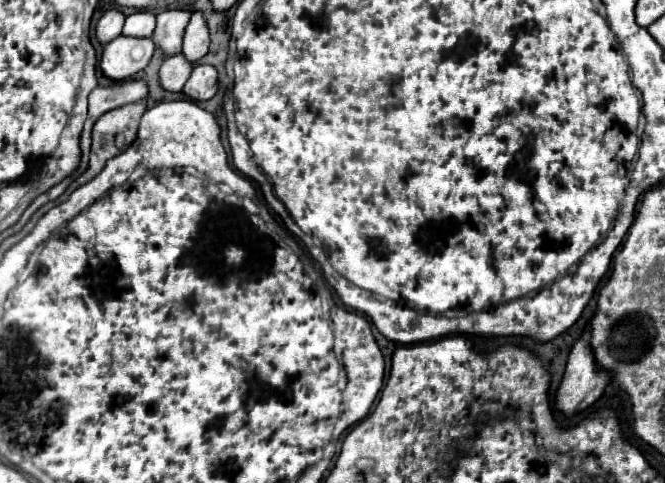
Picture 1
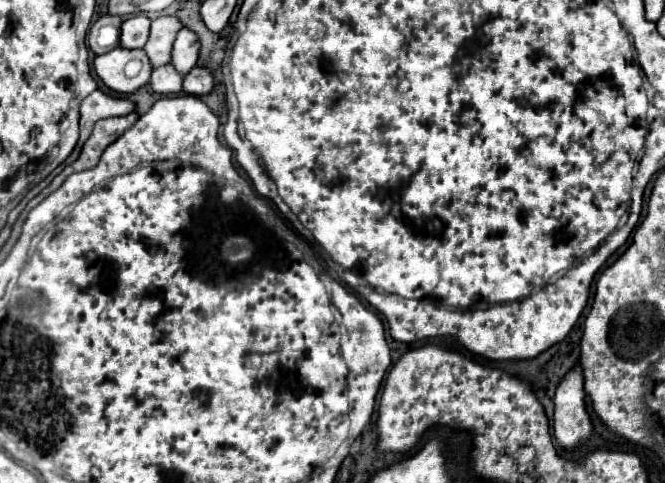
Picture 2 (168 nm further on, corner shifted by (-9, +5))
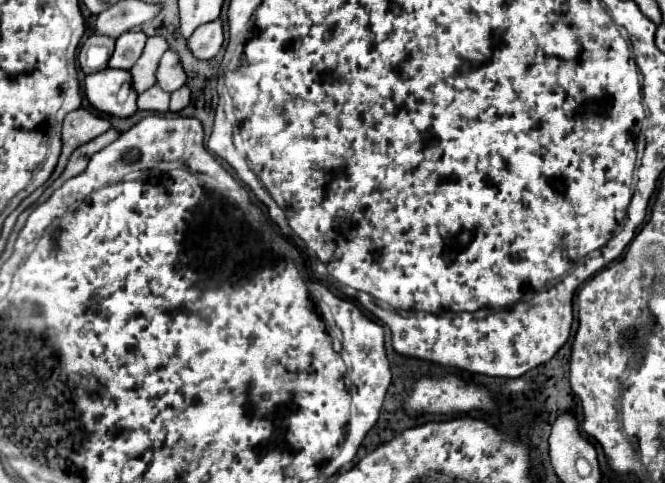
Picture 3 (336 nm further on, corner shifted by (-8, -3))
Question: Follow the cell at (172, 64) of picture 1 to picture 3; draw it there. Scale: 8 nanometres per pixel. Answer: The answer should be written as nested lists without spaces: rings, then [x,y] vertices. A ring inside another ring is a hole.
[[[157,83],[147,89],[145,93],[139,95],[137,99],[137,107],[145,109],[145,111],[157,111],[157,113],[165,113],[169,109],[169,93],[165,93]]]

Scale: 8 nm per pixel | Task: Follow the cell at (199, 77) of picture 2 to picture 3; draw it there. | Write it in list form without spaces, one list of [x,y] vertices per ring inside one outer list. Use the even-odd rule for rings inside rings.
[[[185,85],[185,87],[171,93],[171,107],[169,109],[171,111],[181,111],[183,107],[189,105],[189,101],[191,101],[191,89]]]

